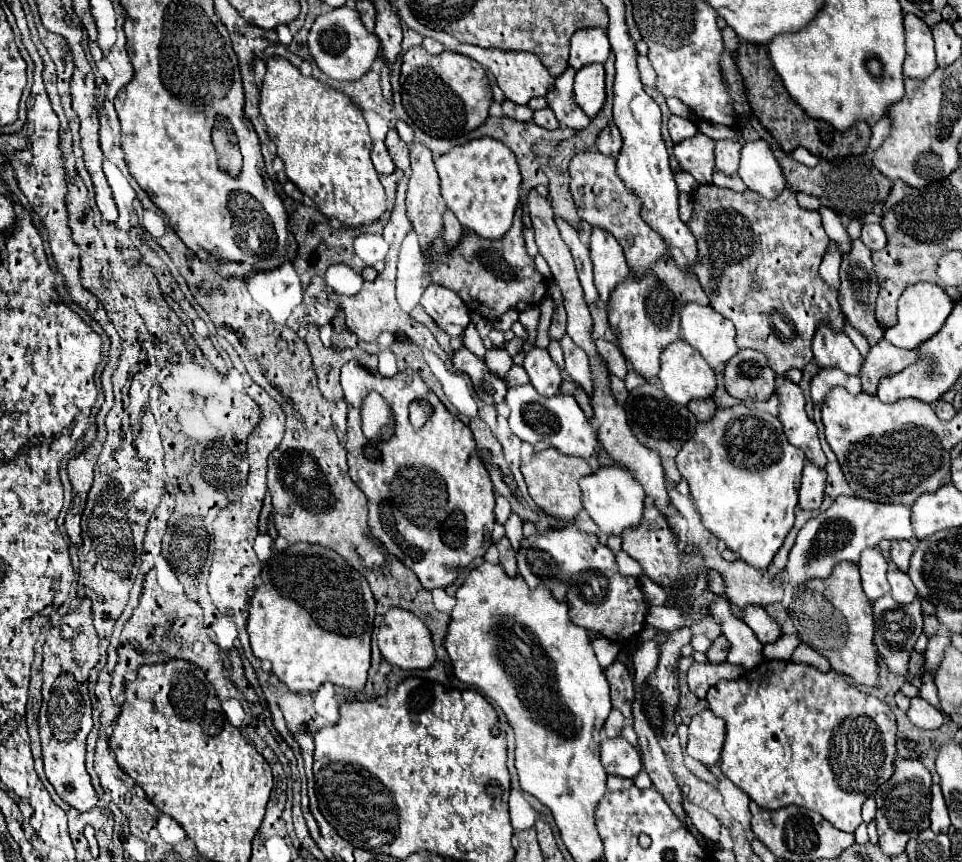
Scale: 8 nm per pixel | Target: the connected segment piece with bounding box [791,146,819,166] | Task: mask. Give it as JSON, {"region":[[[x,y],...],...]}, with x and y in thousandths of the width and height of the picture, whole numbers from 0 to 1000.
{"region":[[[831,169],[831,172],[824,172],[824,176],[822,176],[828,186],[833,186],[835,190],[839,190],[839,193],[847,193],[849,188],[851,188],[851,183],[849,181],[845,181],[839,172],[835,172],[835,169]]]}

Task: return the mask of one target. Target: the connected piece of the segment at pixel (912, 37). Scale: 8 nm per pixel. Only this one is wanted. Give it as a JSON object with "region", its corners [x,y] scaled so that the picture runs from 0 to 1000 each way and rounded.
{"region":[[[941,16],[941,42],[943,42],[943,65],[939,74],[939,86],[943,90],[964,90],[974,79],[972,56],[968,32],[951,16]]]}

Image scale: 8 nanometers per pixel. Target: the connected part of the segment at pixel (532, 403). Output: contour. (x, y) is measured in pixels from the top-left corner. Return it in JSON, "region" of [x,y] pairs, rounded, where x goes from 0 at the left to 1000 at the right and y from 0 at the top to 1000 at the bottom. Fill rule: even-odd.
{"region":[[[552,445],[529,450],[525,469],[531,473],[529,483],[529,497],[533,503],[537,503],[542,510],[550,513],[556,524],[564,524],[569,520],[579,520],[583,527],[589,529],[604,529],[612,531],[623,522],[621,501],[614,497],[614,490],[608,485],[606,476],[600,471],[598,462],[594,459],[573,459],[567,462],[556,455]]]}

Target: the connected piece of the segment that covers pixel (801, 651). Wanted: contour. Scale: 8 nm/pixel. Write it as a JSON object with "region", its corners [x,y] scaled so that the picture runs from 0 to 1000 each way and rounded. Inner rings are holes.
{"region":[[[831,747],[822,761],[824,768],[833,768],[833,770],[841,770],[841,773],[847,773],[851,777],[862,777],[862,768],[851,761],[847,754],[843,754],[839,747]]]}

